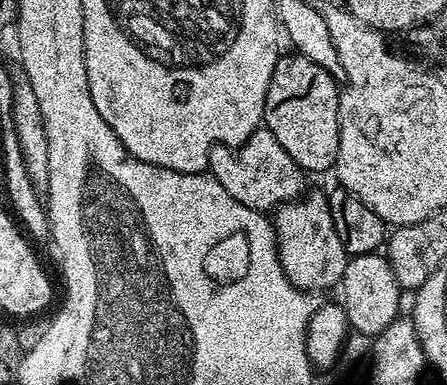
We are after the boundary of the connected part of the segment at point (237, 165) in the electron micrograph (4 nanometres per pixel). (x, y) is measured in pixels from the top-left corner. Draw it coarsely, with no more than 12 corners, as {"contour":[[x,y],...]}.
{"contour":[[265,128],[213,146],[208,170],[263,212],[303,197],[307,178]]}

